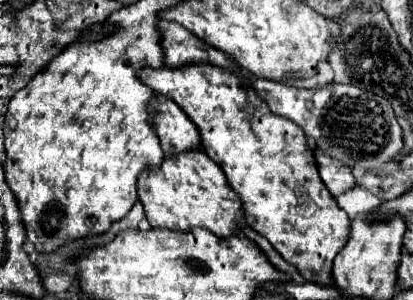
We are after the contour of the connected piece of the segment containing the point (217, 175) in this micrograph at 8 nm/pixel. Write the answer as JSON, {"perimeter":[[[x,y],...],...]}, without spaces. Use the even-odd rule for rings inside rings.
{"perimeter":[[[187,153],[187,157],[165,157],[163,165],[159,169],[151,169],[151,173],[143,173],[139,177],[139,199],[145,207],[145,217],[155,229],[171,229],[171,231],[191,231],[191,227],[203,227],[215,233],[217,237],[233,237],[243,235],[243,219],[245,209],[239,195],[231,189],[223,169],[211,161],[205,153]]]}

